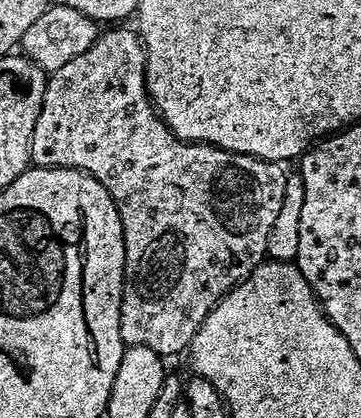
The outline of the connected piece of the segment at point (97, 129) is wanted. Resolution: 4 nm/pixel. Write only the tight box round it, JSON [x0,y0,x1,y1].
[30,25,287,357]

